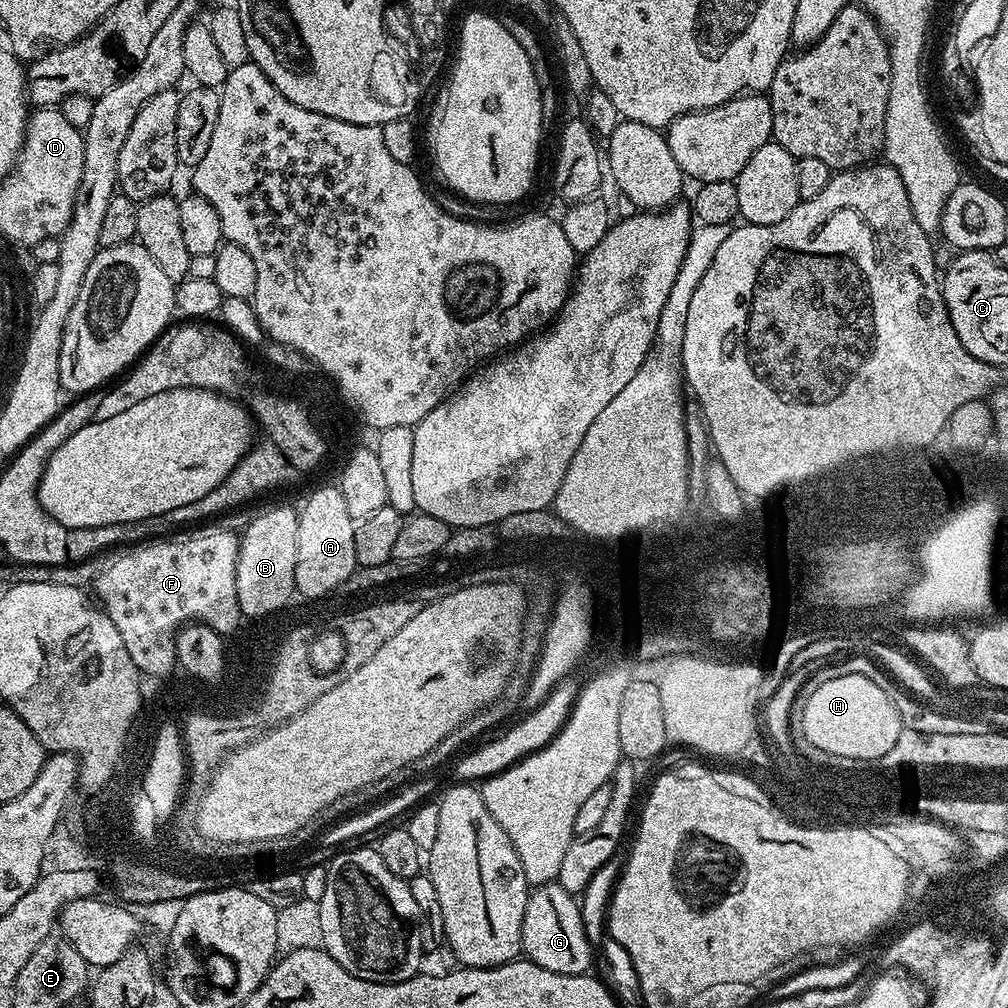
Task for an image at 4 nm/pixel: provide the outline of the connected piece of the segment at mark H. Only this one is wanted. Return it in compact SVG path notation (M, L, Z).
M847 674L844 678L822 681L803 704L804 736L820 754L829 751L846 758L876 759L894 746L902 731L899 714L887 691L870 677Z

